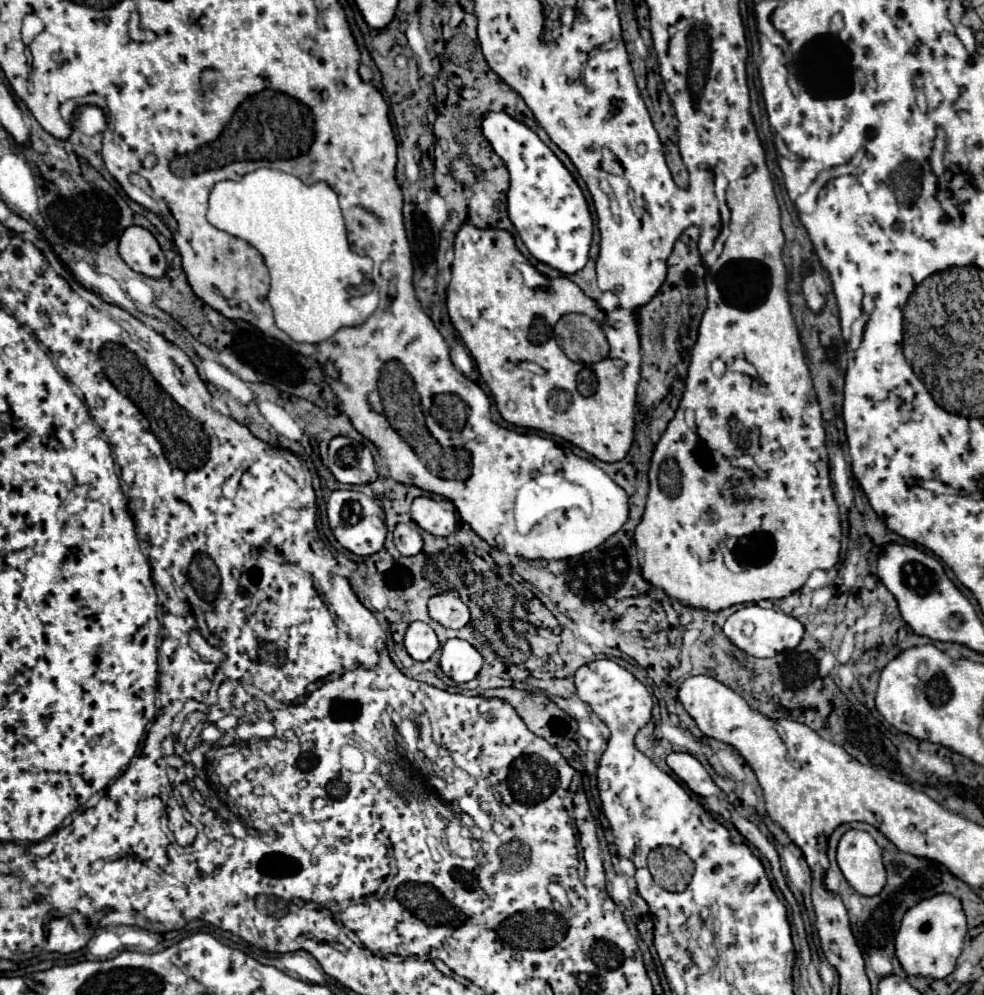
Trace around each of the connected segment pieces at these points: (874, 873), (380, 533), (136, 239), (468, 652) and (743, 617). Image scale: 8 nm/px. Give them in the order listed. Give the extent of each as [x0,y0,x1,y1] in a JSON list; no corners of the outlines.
[[837,829,887,897],[327,489,387,555],[119,225,167,279],[439,639,483,683],[723,605,805,657]]

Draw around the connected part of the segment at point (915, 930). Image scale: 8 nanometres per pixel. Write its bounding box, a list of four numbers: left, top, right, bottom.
[894,894,967,979]

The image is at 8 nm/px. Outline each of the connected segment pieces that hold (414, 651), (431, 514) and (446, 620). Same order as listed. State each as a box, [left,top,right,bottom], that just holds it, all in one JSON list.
[[405,621,439,661],[411,497,457,537],[429,593,469,629]]

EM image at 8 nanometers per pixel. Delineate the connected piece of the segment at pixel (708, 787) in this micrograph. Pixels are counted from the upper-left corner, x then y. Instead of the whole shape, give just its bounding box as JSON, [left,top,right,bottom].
[667,753,721,797]

